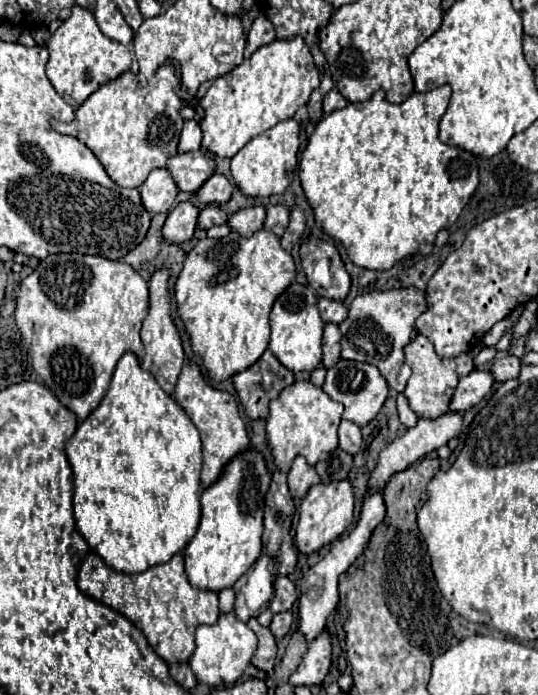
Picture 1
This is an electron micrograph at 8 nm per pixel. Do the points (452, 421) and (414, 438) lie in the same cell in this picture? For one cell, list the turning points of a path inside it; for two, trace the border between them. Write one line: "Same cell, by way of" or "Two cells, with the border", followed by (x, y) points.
Same cell, by way of (415, 435)

